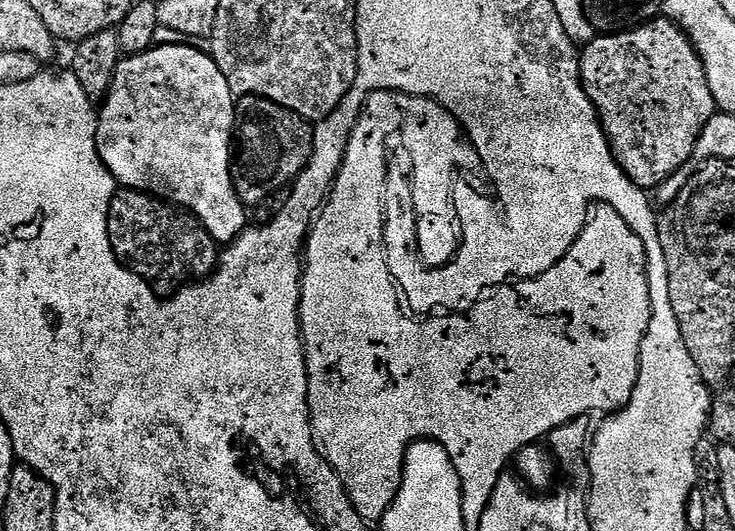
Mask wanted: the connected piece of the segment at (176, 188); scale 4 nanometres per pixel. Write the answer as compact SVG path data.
M180 43L184 44L164 44L161 48L153 46L146 52L136 55L125 55L120 60L116 67L116 72L113 74L112 85L109 87L108 95L98 108L96 149L101 158L104 159L104 164L110 170L110 174L116 179L117 185L124 188L135 188L138 192L149 193L165 202L175 204L178 208L183 208L185 212L191 212L196 219L202 222L205 230L216 239L218 245L227 246L239 238L241 232L248 228L250 224L250 221L248 221L249 209L241 202L232 181L237 97L226 82L226 74L222 74L222 70L218 70L215 60L212 59L207 51L199 52L198 49L191 48L191 43Z

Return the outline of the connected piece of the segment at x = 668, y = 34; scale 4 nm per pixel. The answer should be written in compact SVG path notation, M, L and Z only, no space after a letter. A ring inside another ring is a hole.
M667 18L649 20L647 24L630 28L627 32L613 32L611 34L600 34L587 41L579 53L580 58L580 82L584 86L584 92L592 99L592 104L600 117L600 125L604 128L604 137L612 148L612 156L618 163L620 169L625 172L639 188L651 190L655 184L660 184L671 172L676 172L689 159L693 159L696 150L696 140L700 136L700 129L704 128L708 119L717 111L716 99L710 94L708 79L704 74L704 64L700 61L700 55L695 46L688 40L688 35L680 29L677 24Z

